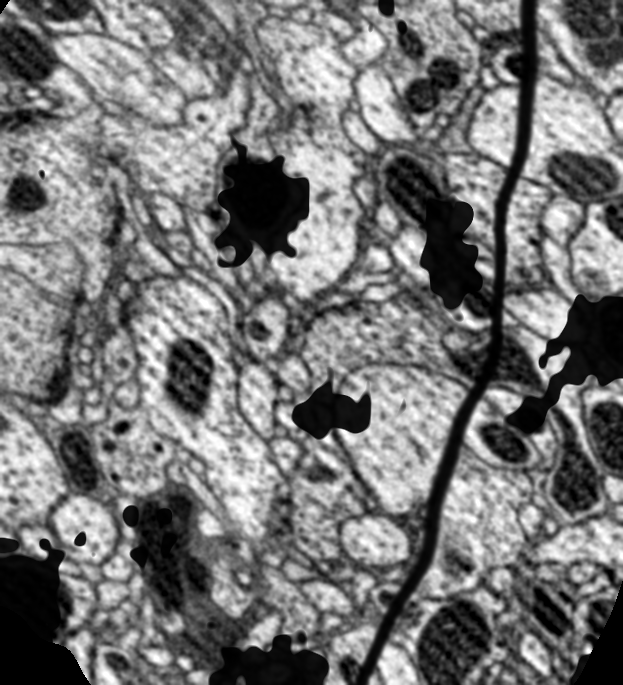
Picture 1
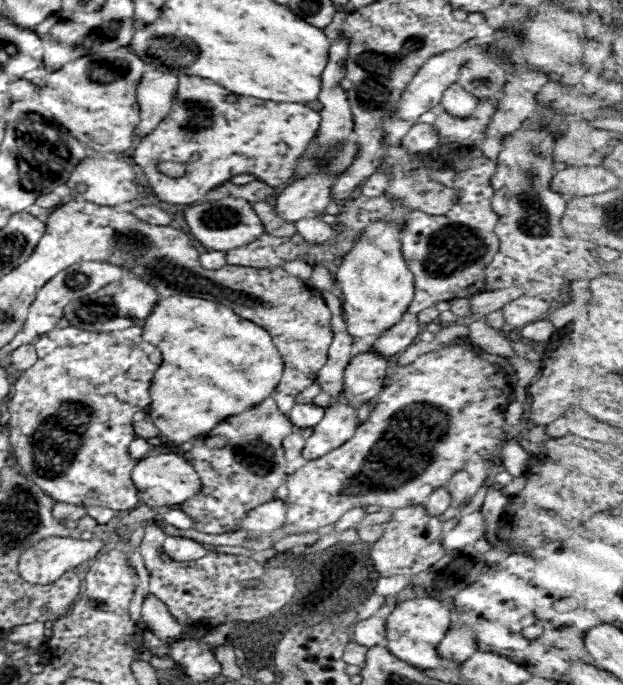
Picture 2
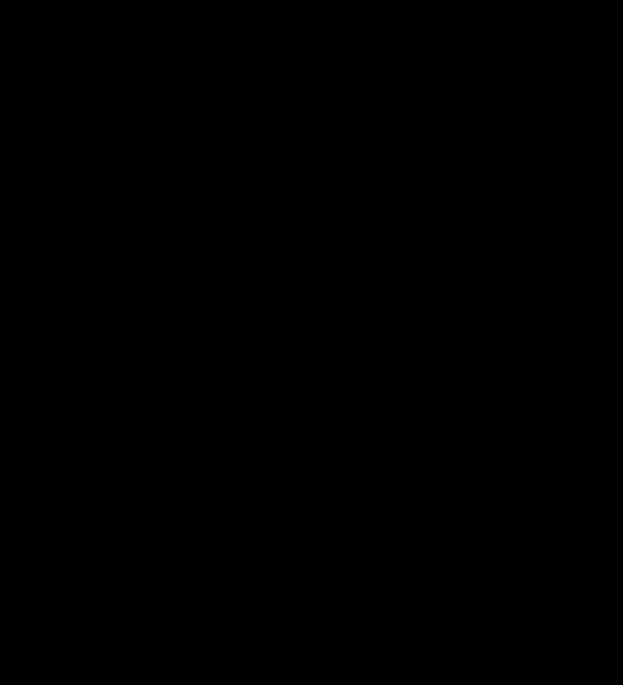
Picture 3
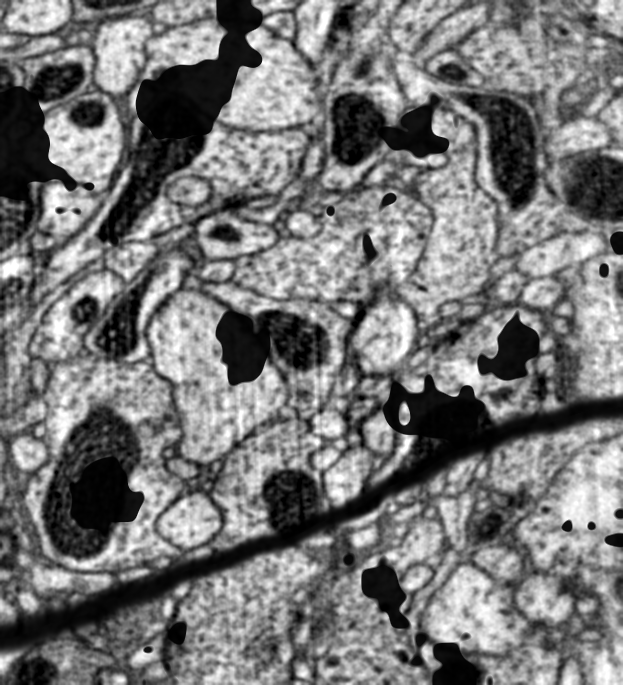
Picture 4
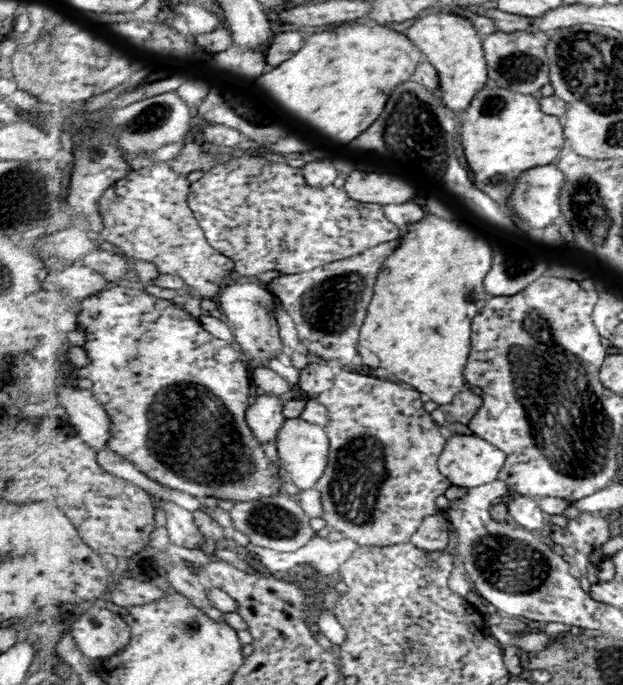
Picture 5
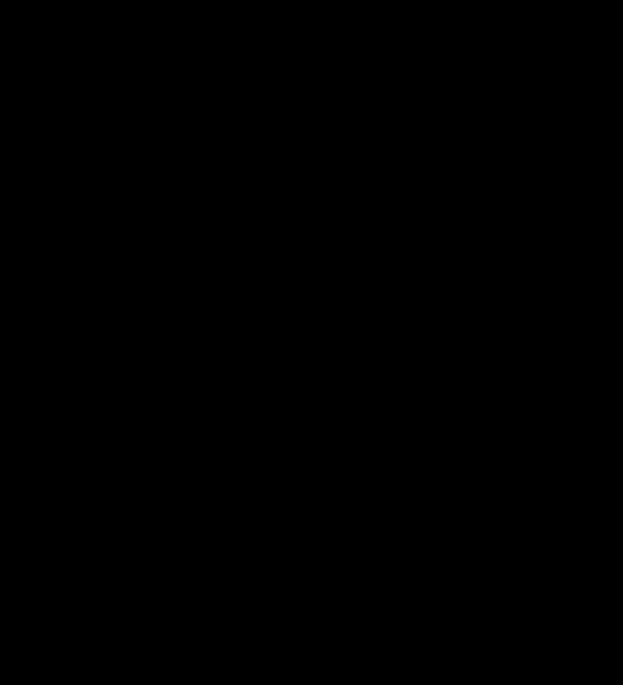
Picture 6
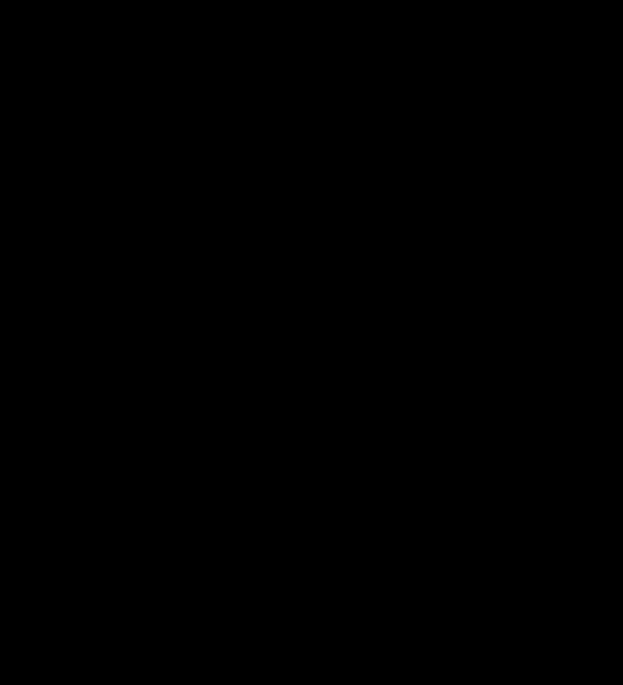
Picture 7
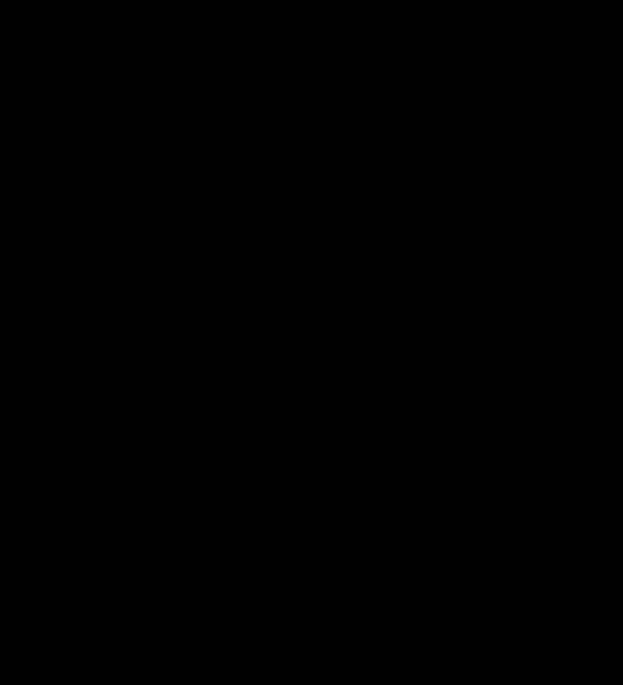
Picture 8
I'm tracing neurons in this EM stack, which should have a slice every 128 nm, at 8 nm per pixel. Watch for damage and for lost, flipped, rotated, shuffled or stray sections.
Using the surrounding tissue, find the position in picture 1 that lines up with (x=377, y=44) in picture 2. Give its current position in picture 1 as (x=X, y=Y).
(x=433, y=60)

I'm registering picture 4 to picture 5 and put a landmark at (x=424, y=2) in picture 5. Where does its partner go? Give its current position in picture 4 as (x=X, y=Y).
(x=148, y=12)

